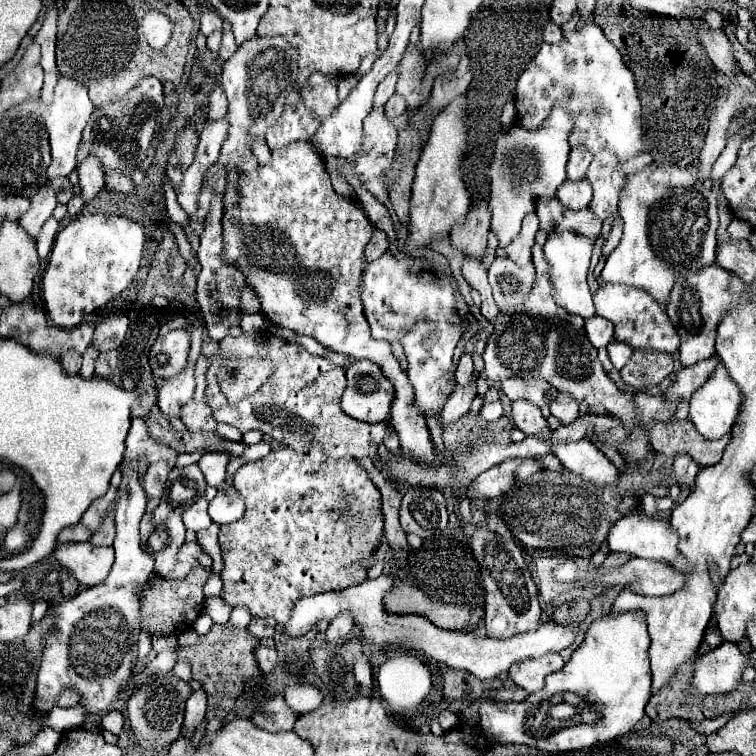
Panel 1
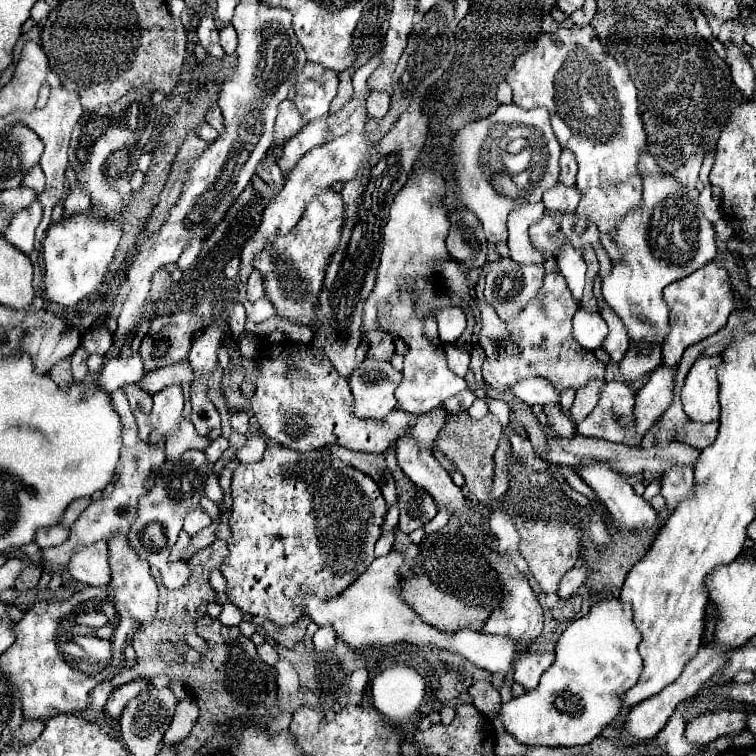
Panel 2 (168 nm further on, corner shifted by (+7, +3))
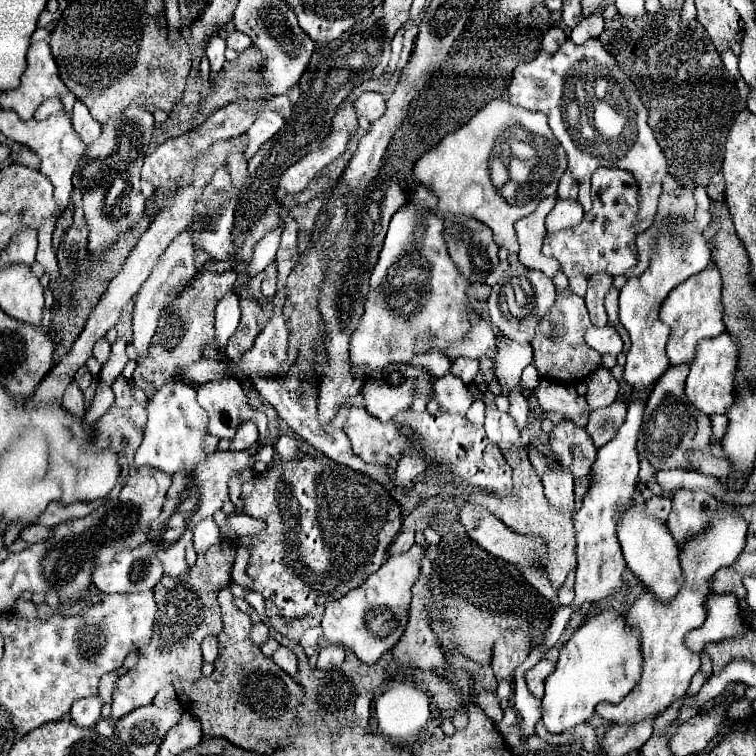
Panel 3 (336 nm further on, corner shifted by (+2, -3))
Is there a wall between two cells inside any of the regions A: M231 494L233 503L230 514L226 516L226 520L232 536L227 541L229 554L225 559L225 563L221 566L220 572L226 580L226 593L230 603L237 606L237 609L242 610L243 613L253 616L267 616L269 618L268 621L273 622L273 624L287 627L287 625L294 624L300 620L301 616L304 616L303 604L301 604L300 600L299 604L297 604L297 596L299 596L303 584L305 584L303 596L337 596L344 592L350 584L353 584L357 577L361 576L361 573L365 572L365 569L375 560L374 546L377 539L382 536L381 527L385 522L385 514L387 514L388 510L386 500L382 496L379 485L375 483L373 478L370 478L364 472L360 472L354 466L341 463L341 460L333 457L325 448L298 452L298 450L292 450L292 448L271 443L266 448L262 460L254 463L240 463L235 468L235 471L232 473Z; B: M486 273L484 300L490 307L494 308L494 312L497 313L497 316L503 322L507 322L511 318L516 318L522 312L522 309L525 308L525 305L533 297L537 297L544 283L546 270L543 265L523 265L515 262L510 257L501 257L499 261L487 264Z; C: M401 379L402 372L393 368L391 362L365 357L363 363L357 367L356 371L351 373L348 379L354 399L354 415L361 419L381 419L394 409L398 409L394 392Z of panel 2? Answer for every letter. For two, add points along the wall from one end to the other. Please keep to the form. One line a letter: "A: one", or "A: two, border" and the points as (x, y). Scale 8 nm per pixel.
A: one
B: one
C: one

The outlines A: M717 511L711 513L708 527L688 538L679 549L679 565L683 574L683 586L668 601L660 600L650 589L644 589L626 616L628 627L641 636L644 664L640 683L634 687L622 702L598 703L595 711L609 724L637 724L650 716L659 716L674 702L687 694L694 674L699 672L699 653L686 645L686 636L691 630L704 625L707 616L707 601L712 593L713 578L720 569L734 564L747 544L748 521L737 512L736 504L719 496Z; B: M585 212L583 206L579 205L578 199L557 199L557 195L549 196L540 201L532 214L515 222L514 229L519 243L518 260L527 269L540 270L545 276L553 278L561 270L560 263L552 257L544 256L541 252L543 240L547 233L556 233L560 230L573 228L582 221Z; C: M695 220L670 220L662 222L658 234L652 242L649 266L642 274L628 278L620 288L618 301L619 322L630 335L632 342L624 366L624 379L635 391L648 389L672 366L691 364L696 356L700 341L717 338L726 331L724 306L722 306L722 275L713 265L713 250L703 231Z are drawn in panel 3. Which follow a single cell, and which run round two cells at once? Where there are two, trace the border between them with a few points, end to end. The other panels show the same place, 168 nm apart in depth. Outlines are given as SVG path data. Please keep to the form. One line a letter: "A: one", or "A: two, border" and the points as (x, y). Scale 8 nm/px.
A: one
B: two, border (557, 199), (545, 217), (544, 227), (547, 232)
C: two, border (711, 264), (675, 286), (660, 304), (658, 317), (670, 331), (664, 348), (670, 364)

